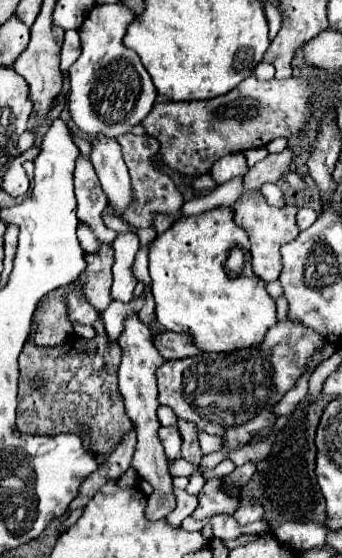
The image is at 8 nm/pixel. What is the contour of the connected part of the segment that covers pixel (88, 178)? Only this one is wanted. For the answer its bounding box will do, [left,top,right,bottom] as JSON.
[74,157,116,245]

